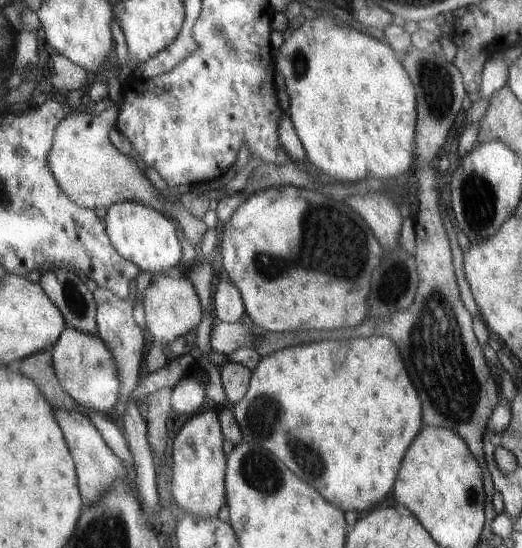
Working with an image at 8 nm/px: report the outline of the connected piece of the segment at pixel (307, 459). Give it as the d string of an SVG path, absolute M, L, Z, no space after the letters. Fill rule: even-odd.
M380 336L348 339L342 341L342 347L340 341L320 341L264 356L252 372L246 399L234 409L248 443L276 453L296 477L304 477L312 489L344 513L368 512L385 503L404 453L422 427L422 403L400 353L390 339Z

